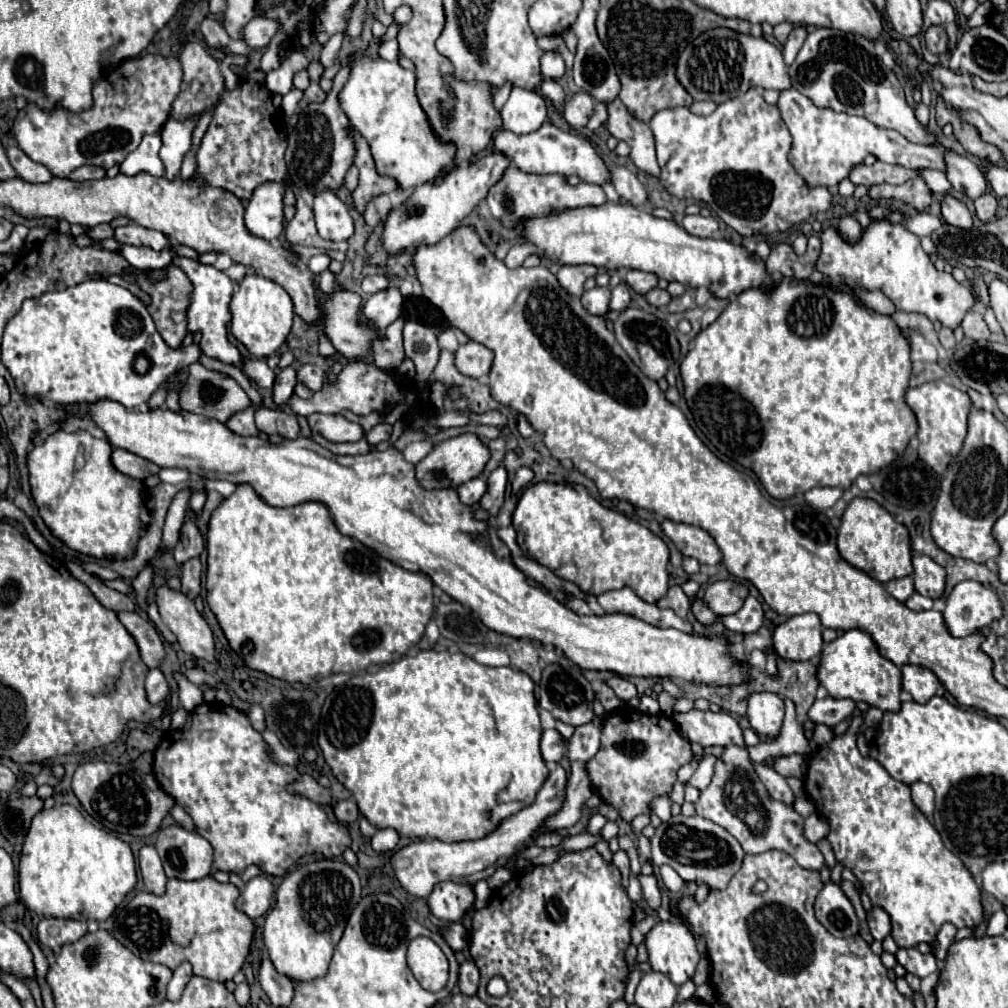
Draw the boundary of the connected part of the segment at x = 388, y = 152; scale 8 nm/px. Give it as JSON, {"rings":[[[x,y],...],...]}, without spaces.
{"rings":[[[359,51],[349,81],[339,93],[341,109],[371,147],[377,173],[381,173],[381,177],[393,177],[399,189],[405,191],[433,181],[443,169],[453,165],[457,153],[451,141],[441,141],[441,137],[433,133],[429,117],[425,117],[417,101],[413,77],[415,73],[405,71],[399,63],[369,59]]]}

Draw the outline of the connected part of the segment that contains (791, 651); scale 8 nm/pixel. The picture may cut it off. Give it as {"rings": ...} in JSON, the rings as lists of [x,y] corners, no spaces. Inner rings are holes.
{"rings":[[[815,613],[795,615],[773,631],[773,647],[781,659],[809,661],[823,649],[821,623]]]}

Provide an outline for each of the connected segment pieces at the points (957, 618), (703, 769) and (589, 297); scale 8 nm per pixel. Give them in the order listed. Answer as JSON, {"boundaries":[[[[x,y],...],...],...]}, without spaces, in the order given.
{"boundaries":[[[[961,581],[945,601],[945,627],[953,637],[965,637],[1003,615],[997,593],[979,581]]],[[[705,757],[701,763],[699,763],[699,767],[697,767],[697,771],[693,773],[693,777],[689,779],[689,785],[693,785],[693,787],[697,787],[697,789],[705,789],[709,783],[711,783],[711,775],[713,775],[713,765],[715,765],[715,757]]],[[[595,287],[591,291],[585,291],[581,297],[581,303],[591,315],[605,315],[609,311],[609,299],[611,289],[609,287]]]]}

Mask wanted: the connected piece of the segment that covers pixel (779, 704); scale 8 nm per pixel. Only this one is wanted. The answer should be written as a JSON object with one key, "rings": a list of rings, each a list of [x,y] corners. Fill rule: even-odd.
{"rings":[[[751,693],[747,701],[747,719],[755,733],[777,737],[785,715],[783,699],[777,693]]]}

